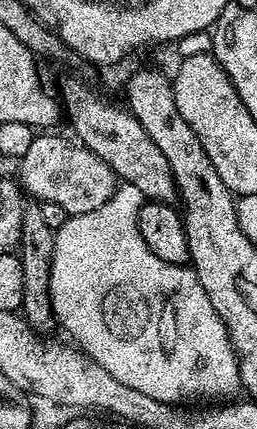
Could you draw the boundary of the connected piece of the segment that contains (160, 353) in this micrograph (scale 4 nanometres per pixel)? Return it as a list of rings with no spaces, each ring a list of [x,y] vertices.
[[[118,187],[113,190],[111,200],[103,203],[103,207],[95,207],[95,211],[66,216],[63,227],[56,229],[53,234],[55,249],[49,264],[49,294],[56,324],[60,328],[62,325],[74,337],[72,340],[76,342],[81,352],[95,363],[99,363],[99,367],[103,367],[103,371],[111,371],[111,375],[115,375],[115,379],[119,379],[119,383],[127,383],[127,387],[135,387],[135,391],[143,391],[143,395],[151,395],[151,399],[180,403],[179,401],[189,401],[192,397],[199,396],[200,393],[205,397],[236,398],[241,389],[241,376],[237,366],[237,353],[229,342],[227,327],[223,323],[223,319],[219,319],[215,307],[211,307],[211,299],[207,299],[207,291],[203,291],[203,283],[199,283],[193,268],[188,264],[163,263],[163,259],[159,259],[159,255],[151,255],[147,243],[143,243],[143,235],[137,226],[137,211],[142,204],[141,194],[128,187]]]

